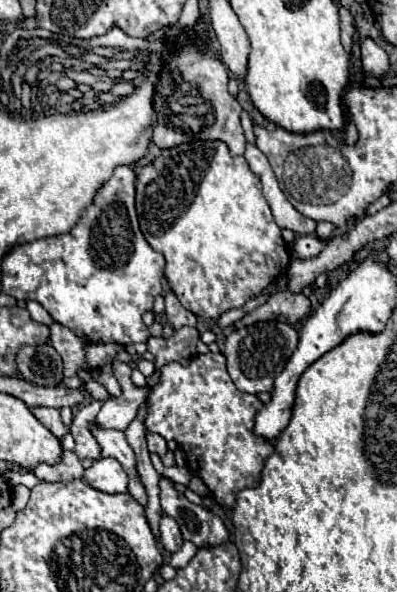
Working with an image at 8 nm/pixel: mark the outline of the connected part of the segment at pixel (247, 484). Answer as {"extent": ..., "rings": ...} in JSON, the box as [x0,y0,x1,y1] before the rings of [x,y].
{"extent":[148,352,274,510],"rings":[[[222,352],[198,354],[192,358],[190,366],[182,366],[178,362],[166,364],[162,368],[160,384],[152,390],[148,400],[148,432],[158,432],[162,438],[174,440],[186,452],[188,468],[204,480],[204,484],[224,508],[232,510],[238,492],[242,492],[244,488],[256,488],[256,484],[260,484],[260,472],[264,470],[264,460],[272,454],[274,442],[254,434],[254,416],[262,408],[262,402],[258,400],[258,396],[240,392],[234,386],[232,378],[226,372],[226,358]]]}

